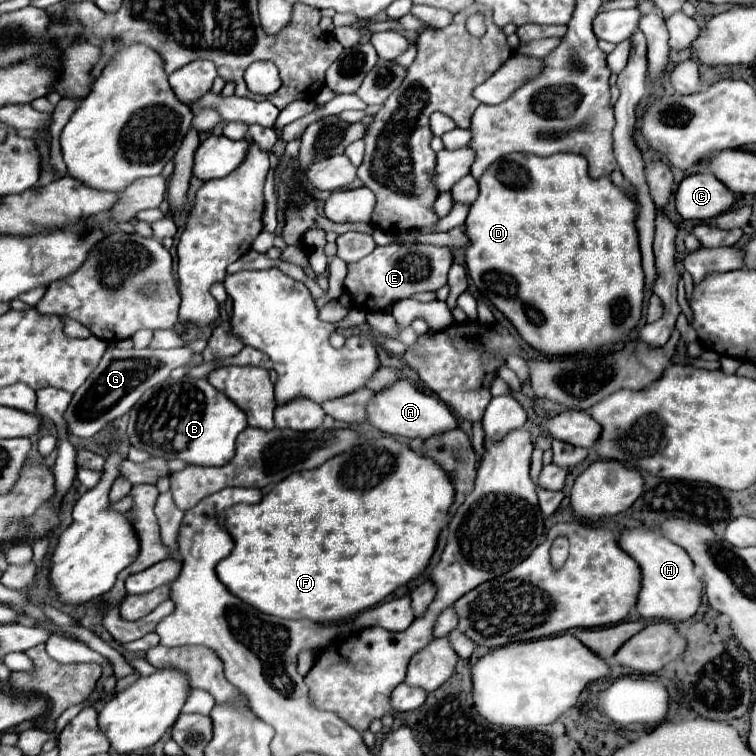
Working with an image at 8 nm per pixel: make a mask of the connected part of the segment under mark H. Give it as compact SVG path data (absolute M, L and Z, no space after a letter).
M631 527L619 531L617 537L619 547L631 555L637 565L641 567L641 591L637 595L635 609L643 619L665 619L665 621L685 621L691 615L695 615L699 603L701 603L701 579L693 573L693 561L689 555L671 543L661 533L649 529L649 527Z

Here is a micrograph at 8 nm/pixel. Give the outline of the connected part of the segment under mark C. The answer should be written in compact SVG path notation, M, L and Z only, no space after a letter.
M695 173L679 183L675 199L683 219L709 221L733 207L735 193L713 173Z

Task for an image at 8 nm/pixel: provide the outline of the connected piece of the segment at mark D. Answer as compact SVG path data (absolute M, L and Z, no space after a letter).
M509 153L499 161L491 163L487 171L479 179L479 197L471 205L467 221L465 221L465 235L469 239L469 247L465 251L465 263L469 269L469 277L473 271L475 287L487 295L487 299L515 325L519 335L543 355L569 355L579 351L589 351L597 347L611 347L619 341L627 341L641 319L643 309L643 289L645 289L645 273L641 267L641 251L639 251L639 235L635 227L637 219L637 203L625 195L609 177L593 179L587 171L585 157L575 153L559 153L549 157L537 157L529 153Z

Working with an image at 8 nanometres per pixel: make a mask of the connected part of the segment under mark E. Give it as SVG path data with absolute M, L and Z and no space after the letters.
M407 243L407 245L385 245L357 263L351 263L345 277L345 291L351 297L355 309L373 313L385 311L401 299L409 299L421 291L437 291L447 283L447 271L453 265L453 253L449 247Z

